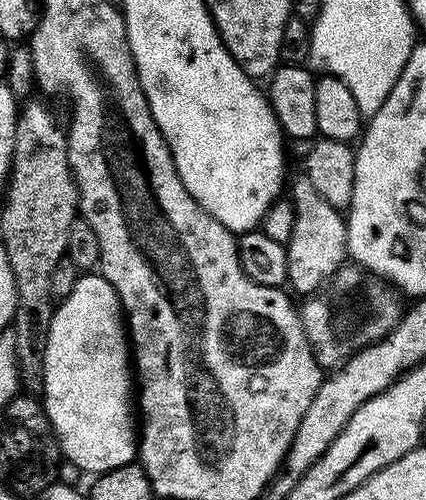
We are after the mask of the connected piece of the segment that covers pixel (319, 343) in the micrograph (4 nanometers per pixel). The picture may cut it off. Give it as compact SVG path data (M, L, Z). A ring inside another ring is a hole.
M359 265L340 267L319 291L305 299L308 300L298 307L302 329L322 369L340 367L355 351L361 351L363 347L386 337L399 323L402 314L401 292L388 280L373 275Z

